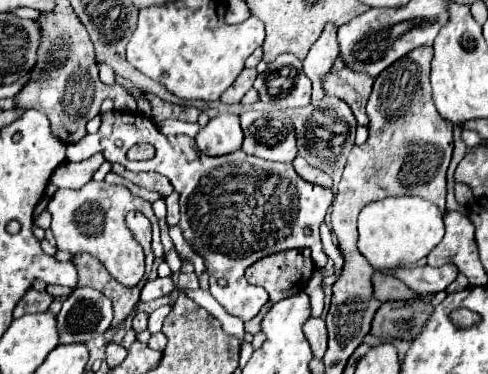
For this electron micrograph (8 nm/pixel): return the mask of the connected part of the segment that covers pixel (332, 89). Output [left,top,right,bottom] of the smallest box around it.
[324,57,374,125]

